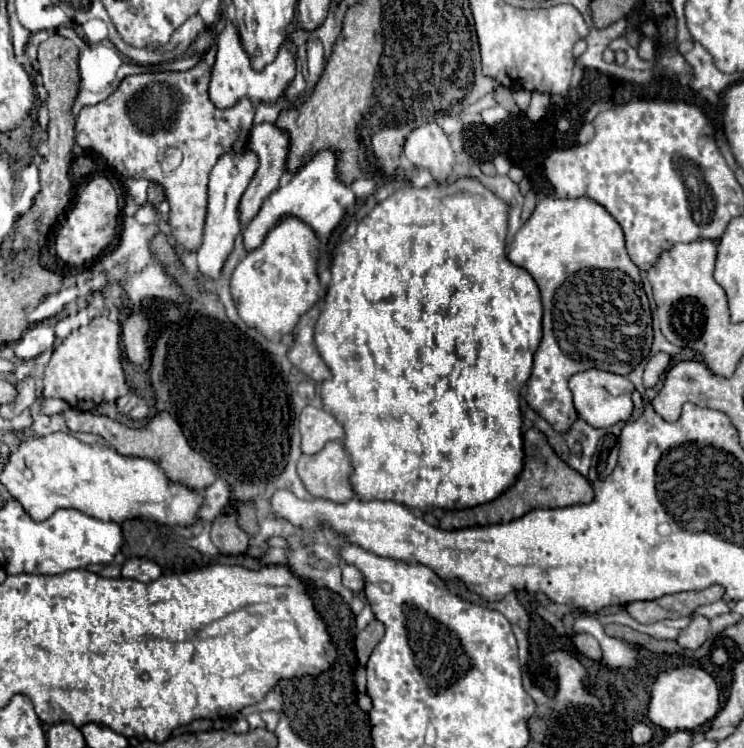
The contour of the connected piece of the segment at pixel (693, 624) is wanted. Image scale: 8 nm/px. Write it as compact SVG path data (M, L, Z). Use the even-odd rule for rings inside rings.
M692 616L690 624L678 634L676 642L682 648L686 648L686 650L696 650L696 648L700 648L704 644L708 634L710 634L708 618L704 618L704 616Z

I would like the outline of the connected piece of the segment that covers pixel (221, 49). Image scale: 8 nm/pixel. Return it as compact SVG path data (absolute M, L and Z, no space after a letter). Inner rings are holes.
M228 22L226 30L218 36L218 54L216 54L216 62L212 66L212 80L210 80L210 88L208 88L210 100L214 102L216 108L230 108L230 106L238 104L242 98L248 98L254 104L272 104L272 102L276 102L278 98L284 96L286 88L294 80L294 74L296 74L296 70L294 70L294 52L296 52L296 48L290 42L286 42L280 48L276 60L272 64L268 64L262 72L256 72L250 66L248 54L240 46L240 38L238 38L236 28Z

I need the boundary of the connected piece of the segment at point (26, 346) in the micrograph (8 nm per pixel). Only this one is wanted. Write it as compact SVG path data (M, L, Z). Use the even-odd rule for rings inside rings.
M48 322L34 324L28 328L18 342L14 342L14 354L20 360L30 360L42 354L44 350L50 350L54 344L54 326Z

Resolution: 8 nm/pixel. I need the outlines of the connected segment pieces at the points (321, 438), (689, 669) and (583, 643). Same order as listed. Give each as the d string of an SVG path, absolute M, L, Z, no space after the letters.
M306 406L300 414L300 434L302 434L302 452L316 454L330 440L344 440L344 428L340 422L326 410Z
M680 666L666 672L660 672L650 688L650 702L648 702L648 718L652 724L676 732L676 730L694 730L706 722L710 722L720 708L718 684L714 678L698 668L698 666Z
M574 632L572 634L572 642L576 648L580 648L580 652L592 660L600 660L600 646L596 642L596 638L592 638L590 634L584 634L584 632Z

